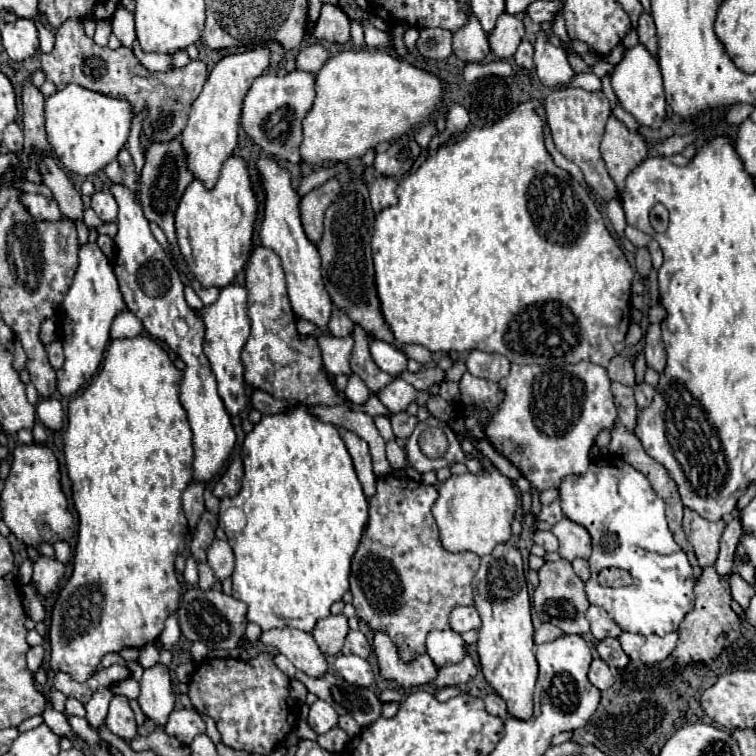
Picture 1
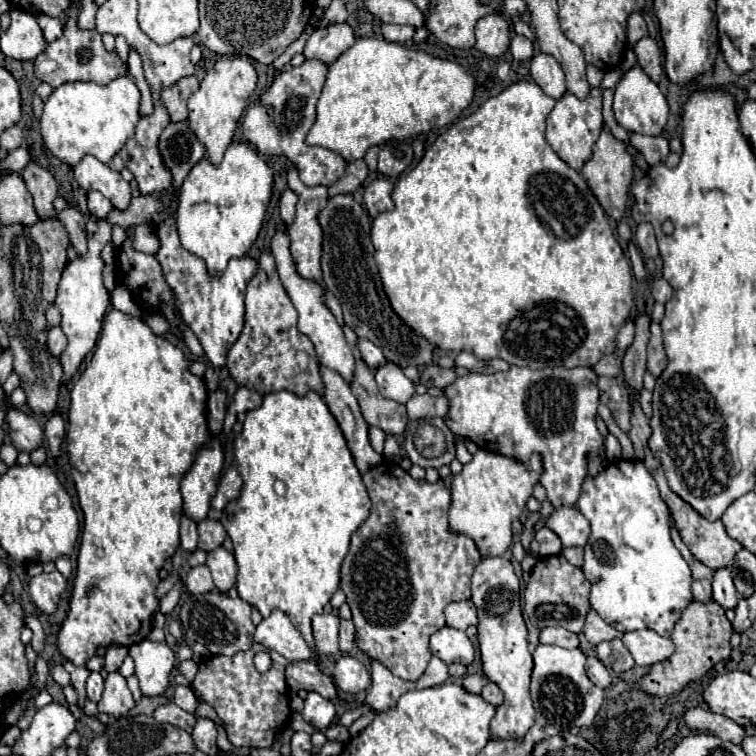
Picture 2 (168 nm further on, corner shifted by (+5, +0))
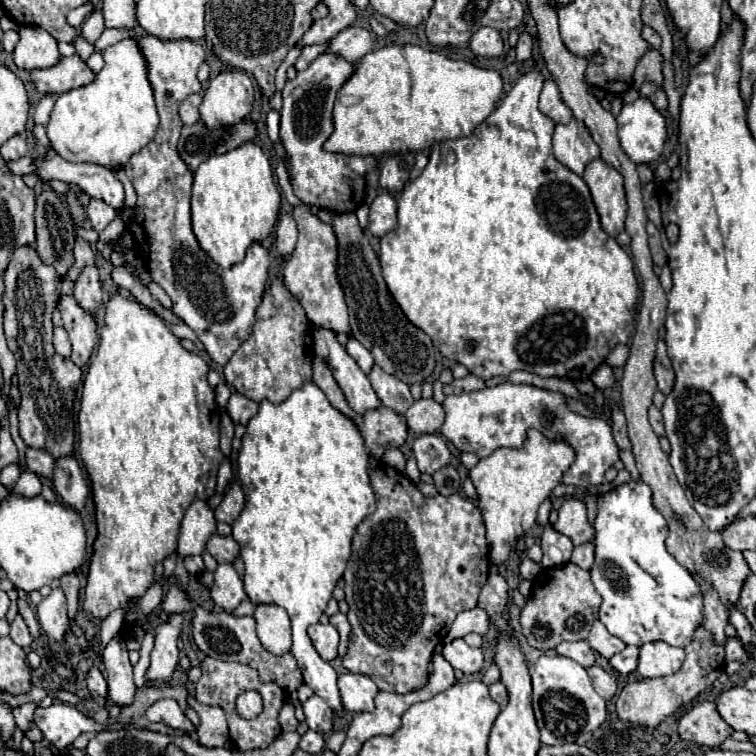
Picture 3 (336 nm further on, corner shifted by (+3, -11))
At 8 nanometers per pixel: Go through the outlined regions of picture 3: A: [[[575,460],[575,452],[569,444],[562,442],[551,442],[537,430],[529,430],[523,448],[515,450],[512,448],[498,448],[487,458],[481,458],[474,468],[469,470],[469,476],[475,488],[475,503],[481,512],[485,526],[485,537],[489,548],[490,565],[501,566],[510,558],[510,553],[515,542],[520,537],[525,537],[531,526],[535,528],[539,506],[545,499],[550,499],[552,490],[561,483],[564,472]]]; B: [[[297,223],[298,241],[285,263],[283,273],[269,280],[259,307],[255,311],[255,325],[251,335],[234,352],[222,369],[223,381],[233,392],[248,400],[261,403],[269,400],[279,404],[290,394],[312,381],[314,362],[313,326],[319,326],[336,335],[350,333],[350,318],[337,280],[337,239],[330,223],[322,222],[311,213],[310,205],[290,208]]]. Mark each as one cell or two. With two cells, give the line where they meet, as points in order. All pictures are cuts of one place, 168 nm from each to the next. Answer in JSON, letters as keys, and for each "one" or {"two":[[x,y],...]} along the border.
{"A":"one","B":{"two":[[280,275],[286,289],[300,304],[304,314],[313,325]]}}

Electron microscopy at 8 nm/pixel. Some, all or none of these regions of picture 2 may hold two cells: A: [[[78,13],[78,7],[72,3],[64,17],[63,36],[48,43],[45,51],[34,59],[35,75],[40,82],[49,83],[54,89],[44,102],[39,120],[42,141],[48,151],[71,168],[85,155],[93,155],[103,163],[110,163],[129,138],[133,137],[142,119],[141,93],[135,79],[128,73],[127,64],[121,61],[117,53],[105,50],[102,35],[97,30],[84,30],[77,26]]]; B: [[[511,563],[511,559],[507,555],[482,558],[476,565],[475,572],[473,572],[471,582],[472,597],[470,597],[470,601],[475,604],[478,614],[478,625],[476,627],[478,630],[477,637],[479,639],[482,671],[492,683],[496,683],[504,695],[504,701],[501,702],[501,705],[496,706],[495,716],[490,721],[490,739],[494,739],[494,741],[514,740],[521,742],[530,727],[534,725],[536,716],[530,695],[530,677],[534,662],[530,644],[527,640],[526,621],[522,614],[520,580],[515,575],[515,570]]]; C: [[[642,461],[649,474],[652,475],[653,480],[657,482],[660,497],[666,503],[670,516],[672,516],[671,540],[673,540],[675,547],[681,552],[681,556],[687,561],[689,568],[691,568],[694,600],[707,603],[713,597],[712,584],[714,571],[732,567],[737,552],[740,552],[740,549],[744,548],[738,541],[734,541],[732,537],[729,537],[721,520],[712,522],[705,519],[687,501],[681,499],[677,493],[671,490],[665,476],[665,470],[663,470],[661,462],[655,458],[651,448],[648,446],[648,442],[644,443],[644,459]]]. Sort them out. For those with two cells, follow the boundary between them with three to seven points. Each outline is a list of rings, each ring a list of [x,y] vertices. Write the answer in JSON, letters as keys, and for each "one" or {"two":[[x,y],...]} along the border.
{"A":{"two":[[127,73],[122,73],[105,84],[98,84],[90,80],[63,82],[54,90]]},"B":"one","C":{"two":[[673,523],[674,528],[688,550],[713,571]]}}

